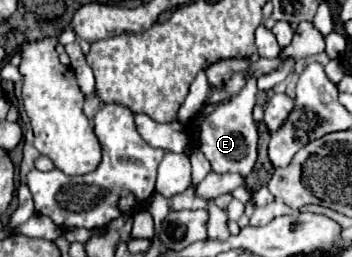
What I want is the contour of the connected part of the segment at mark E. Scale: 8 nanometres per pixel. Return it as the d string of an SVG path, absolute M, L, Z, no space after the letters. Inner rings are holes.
M248 75L246 85L240 89L240 93L232 97L228 103L222 103L220 107L216 107L216 111L208 117L208 123L204 123L198 149L206 155L214 173L220 173L220 175L238 173L246 177L254 169L258 131L252 119L252 107L256 103L256 93L258 93L256 77Z

